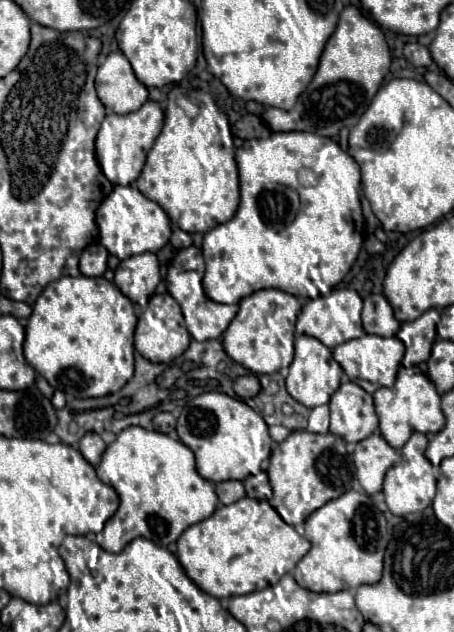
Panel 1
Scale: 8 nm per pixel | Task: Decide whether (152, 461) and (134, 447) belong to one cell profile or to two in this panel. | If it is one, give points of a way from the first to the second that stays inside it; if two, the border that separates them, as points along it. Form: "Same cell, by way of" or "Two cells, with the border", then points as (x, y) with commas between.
Same cell, by way of (146, 451)

